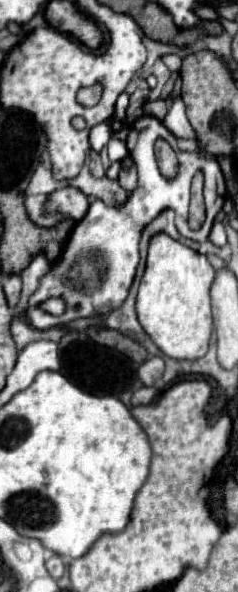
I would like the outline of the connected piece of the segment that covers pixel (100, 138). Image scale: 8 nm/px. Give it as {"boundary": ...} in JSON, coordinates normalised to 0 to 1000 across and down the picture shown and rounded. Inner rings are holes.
{"boundary":[[[450,206],[403,211],[382,218],[382,225],[374,225],[374,242],[382,242],[382,248],[399,255],[424,255],[424,248],[441,248],[458,235],[466,231],[458,208]]]}

